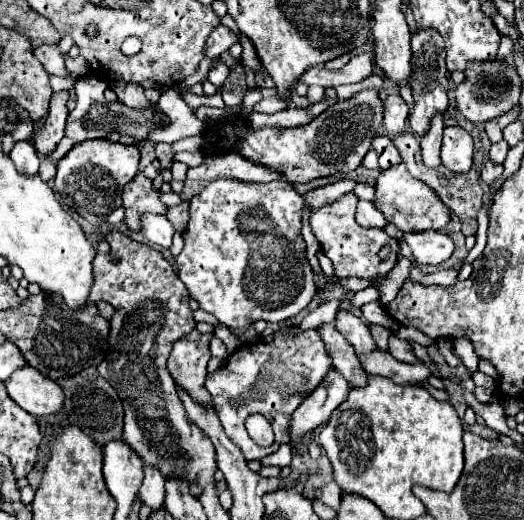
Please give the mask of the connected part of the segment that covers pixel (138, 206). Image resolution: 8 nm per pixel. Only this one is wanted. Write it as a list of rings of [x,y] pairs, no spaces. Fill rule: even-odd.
[[[138,173],[128,187],[124,187],[122,195],[122,207],[124,207],[124,223],[130,231],[140,231],[140,219],[146,213],[160,213],[166,215],[166,205],[160,201],[160,191],[152,187],[152,179]]]

